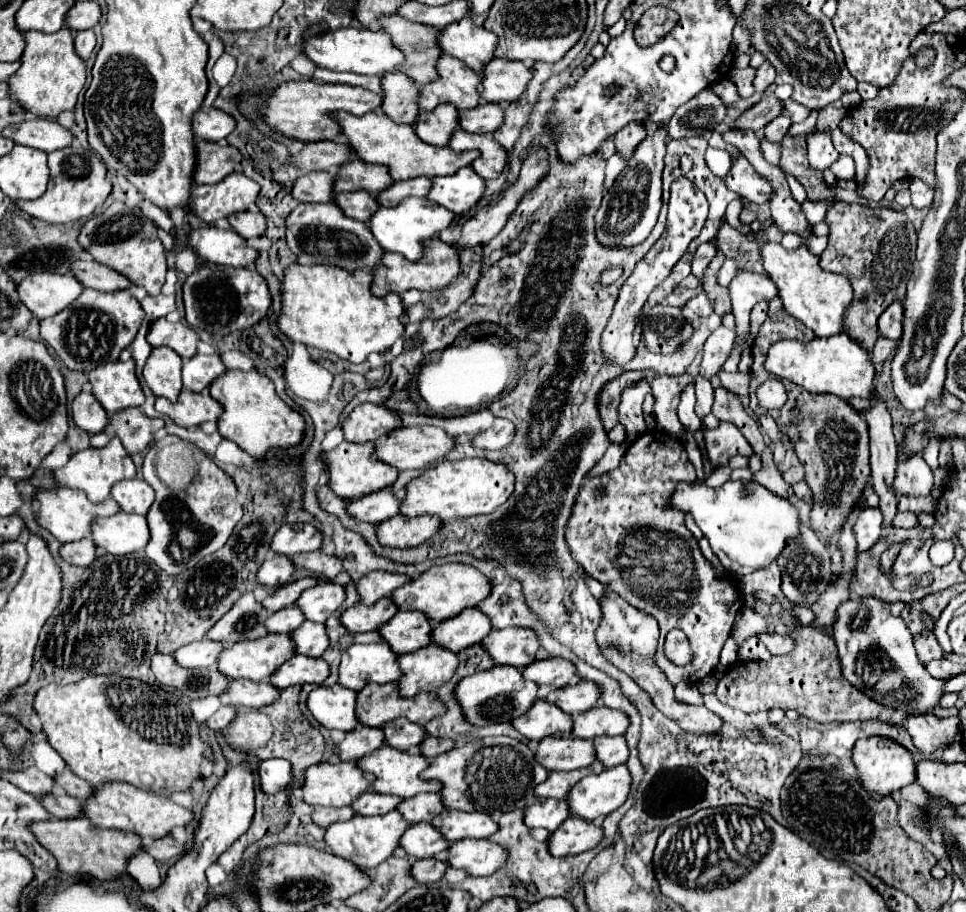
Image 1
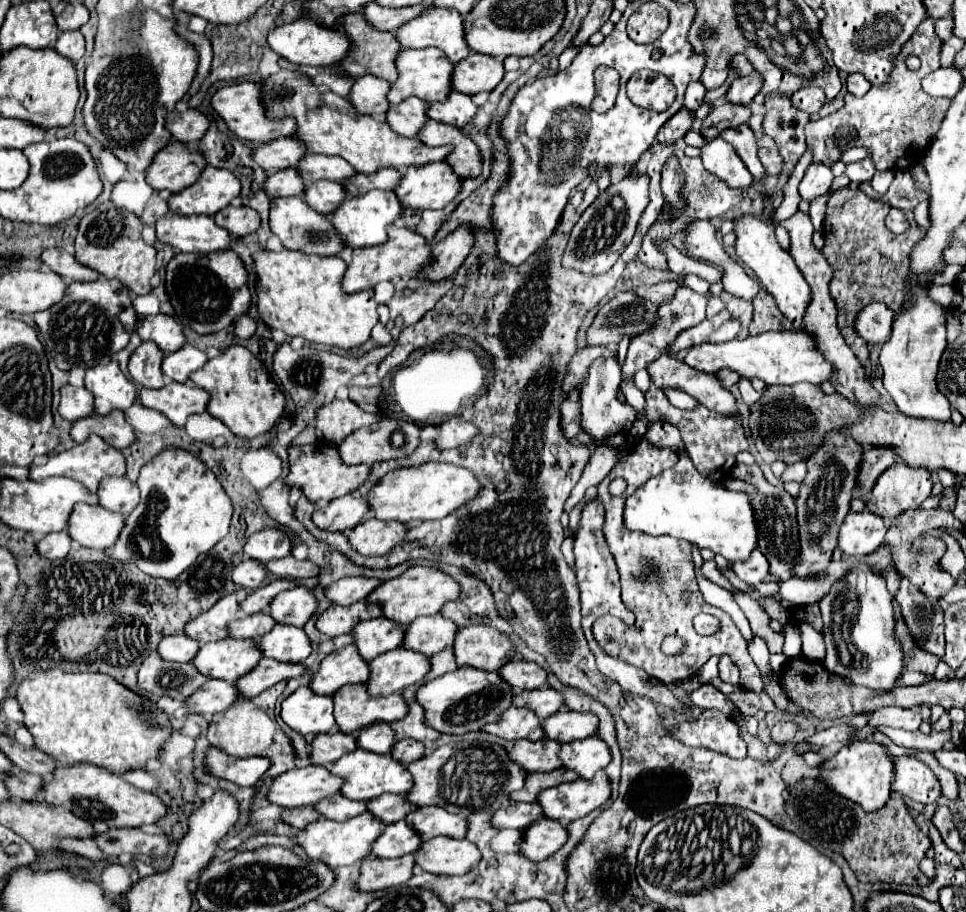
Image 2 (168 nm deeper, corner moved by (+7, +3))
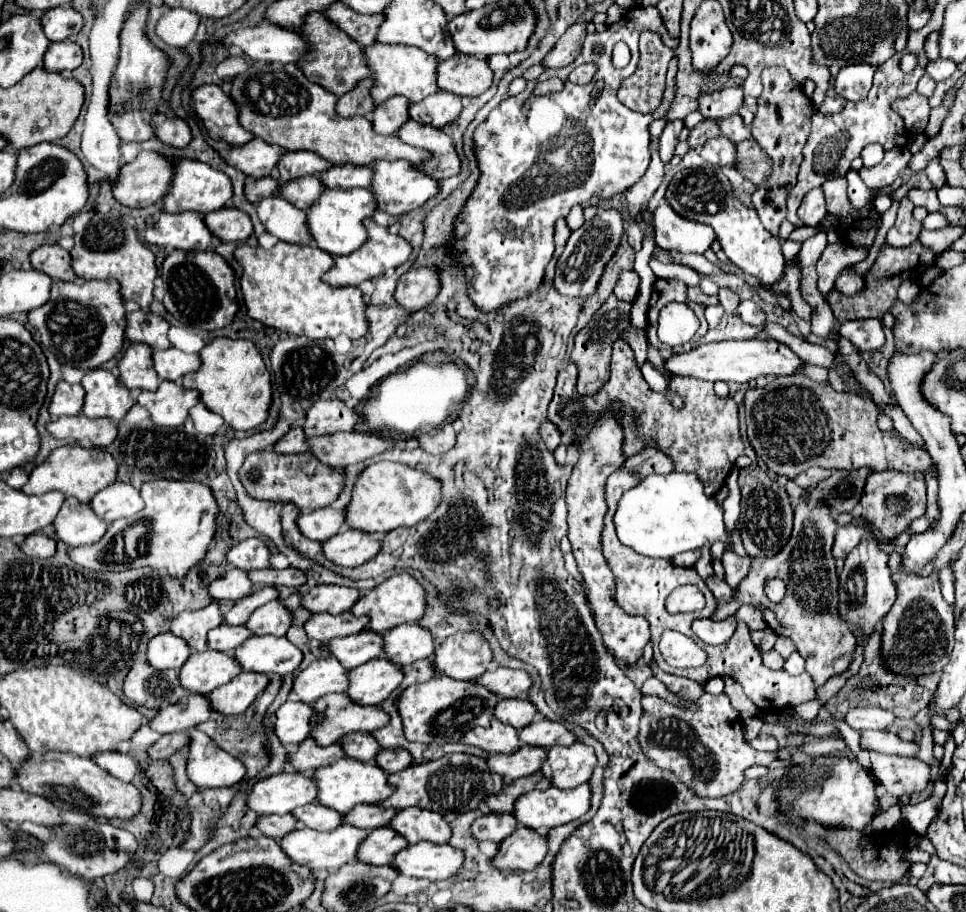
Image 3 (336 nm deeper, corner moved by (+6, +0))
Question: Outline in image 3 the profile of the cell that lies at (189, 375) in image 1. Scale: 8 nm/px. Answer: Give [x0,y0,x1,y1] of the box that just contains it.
[154,349,200,381]

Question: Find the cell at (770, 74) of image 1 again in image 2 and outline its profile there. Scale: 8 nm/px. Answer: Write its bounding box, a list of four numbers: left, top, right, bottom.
[725,72,763,106]

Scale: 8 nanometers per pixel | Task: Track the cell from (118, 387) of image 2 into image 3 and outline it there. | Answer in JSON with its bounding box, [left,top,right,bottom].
[82,369,136,423]

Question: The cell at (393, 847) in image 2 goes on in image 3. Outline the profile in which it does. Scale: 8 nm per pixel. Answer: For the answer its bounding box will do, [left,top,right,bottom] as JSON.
[358,827,406,865]

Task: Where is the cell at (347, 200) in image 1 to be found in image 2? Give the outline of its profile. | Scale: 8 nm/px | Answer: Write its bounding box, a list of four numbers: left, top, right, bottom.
[303,180,345,216]

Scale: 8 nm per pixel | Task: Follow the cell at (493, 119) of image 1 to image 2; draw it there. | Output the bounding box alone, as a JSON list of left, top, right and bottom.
[427,90,477,128]

